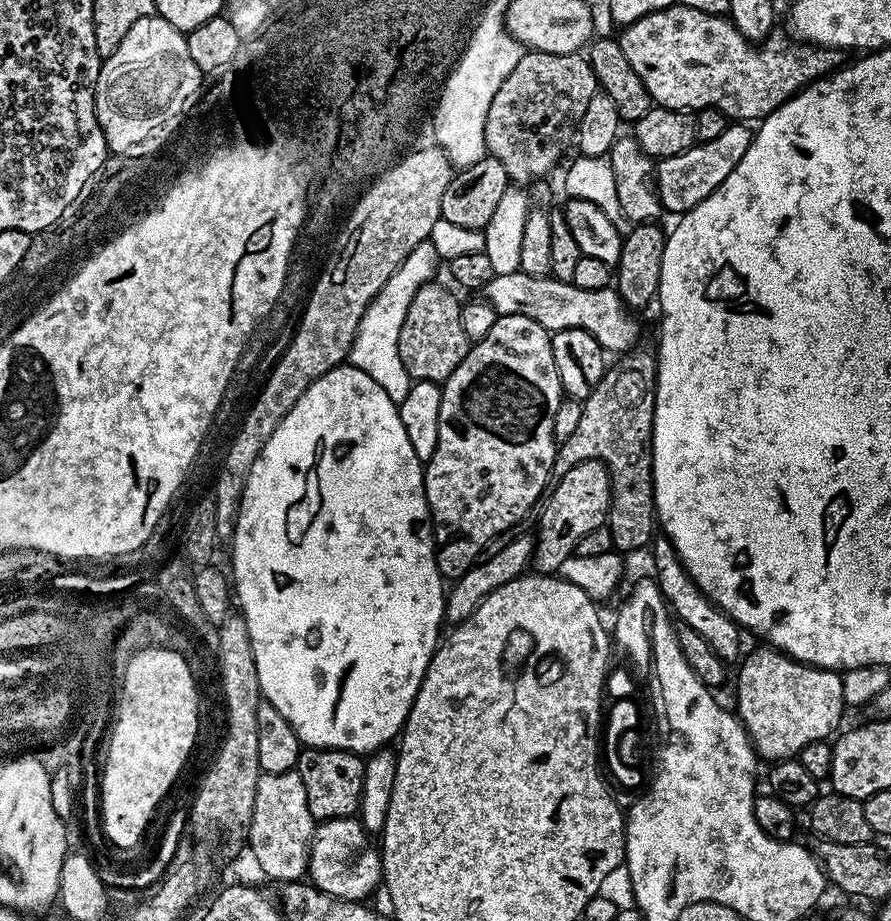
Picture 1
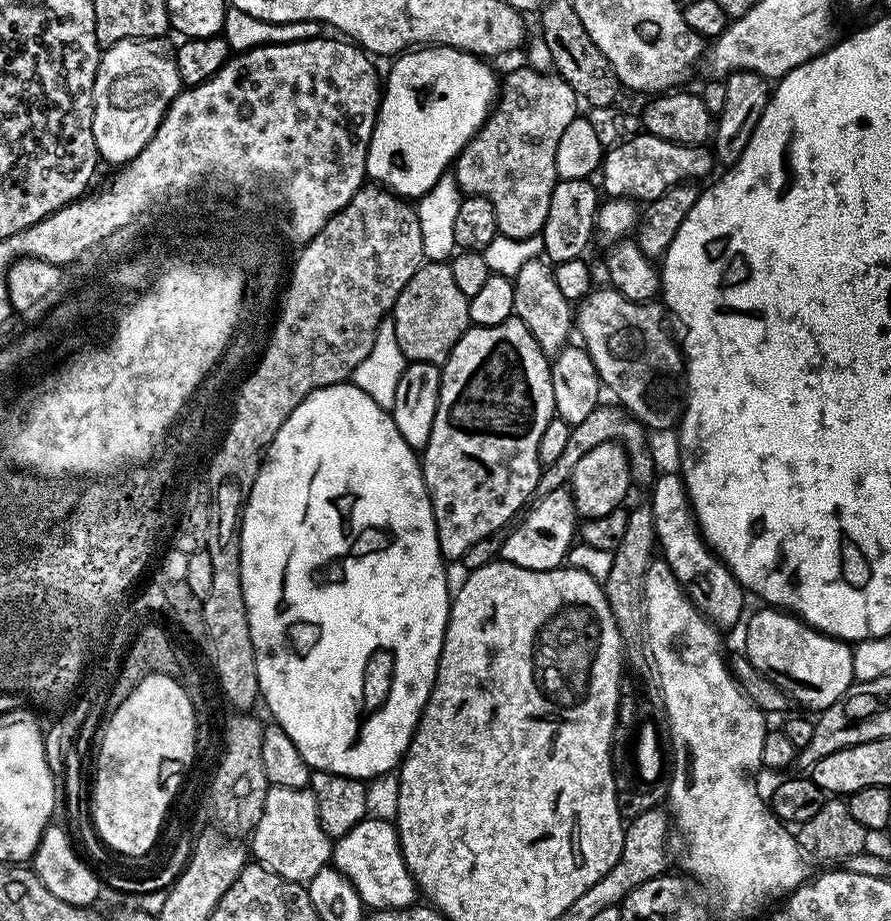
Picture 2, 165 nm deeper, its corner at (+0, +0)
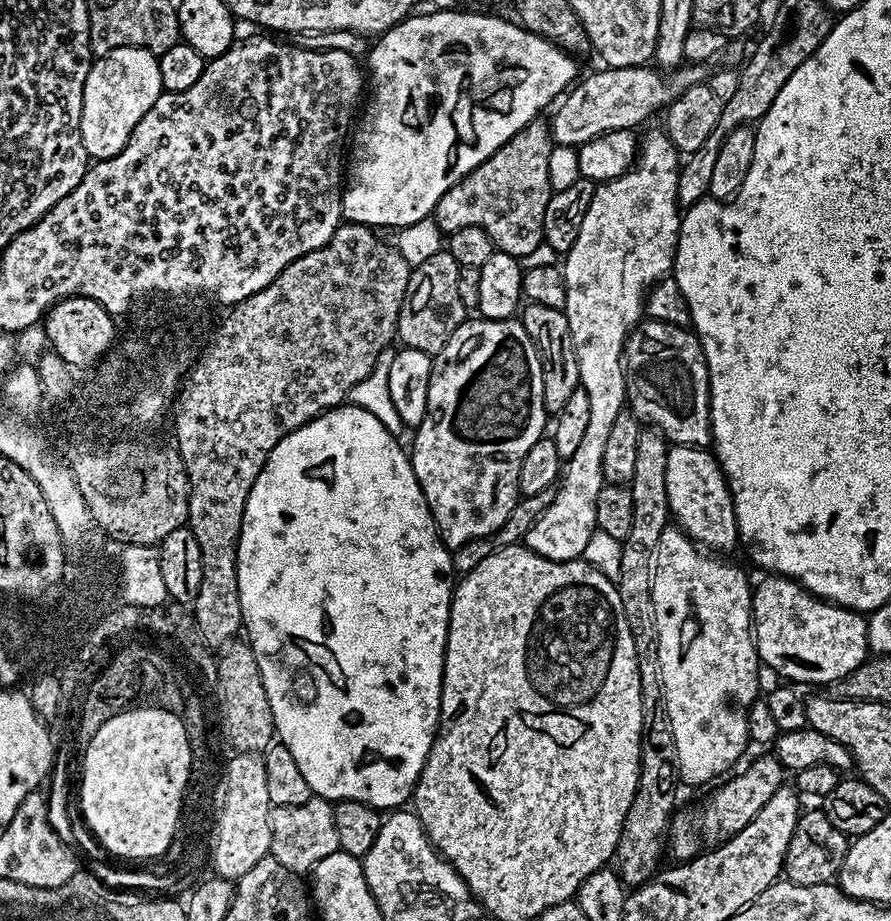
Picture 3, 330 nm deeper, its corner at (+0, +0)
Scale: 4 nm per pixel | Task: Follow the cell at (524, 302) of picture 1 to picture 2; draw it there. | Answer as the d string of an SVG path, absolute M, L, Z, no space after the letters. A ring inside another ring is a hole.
M603 286L604 288L597 287L595 290L589 292L588 297L585 300L579 301L578 307L574 312L574 328L582 339L582 346L590 354L590 358L594 362L594 366L600 372L600 379L603 387L608 388L616 395L615 403L619 407L623 408L625 412L630 416L636 417L641 424L644 425L645 429L653 430L657 428L658 431L664 432L667 428L675 429L679 425L680 417L682 415L682 377L685 375L684 362L685 359L682 355L682 348L679 343L676 344L672 341L672 336L668 333L668 328L664 325L664 316L666 317L666 308L663 303L660 302L649 302L647 304L635 304L630 298L626 298L622 295L617 288L611 286Z

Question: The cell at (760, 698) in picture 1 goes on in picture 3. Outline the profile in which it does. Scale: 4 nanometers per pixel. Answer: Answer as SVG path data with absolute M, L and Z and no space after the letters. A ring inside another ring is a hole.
M768 574L763 578L765 580L760 585L758 583L755 585L752 594L752 626L756 642L756 654L760 658L761 665L768 667L769 664L778 675L785 676L788 679L785 681L791 682L796 686L801 686L800 684L828 684L828 686L835 686L842 678L846 678L846 674L858 670L858 666L862 666L864 661L869 659L868 621L861 613L854 612L850 608L841 608L839 604L829 604L827 600L822 600L819 596L813 596L811 592L801 586L799 580L791 580L788 576Z

